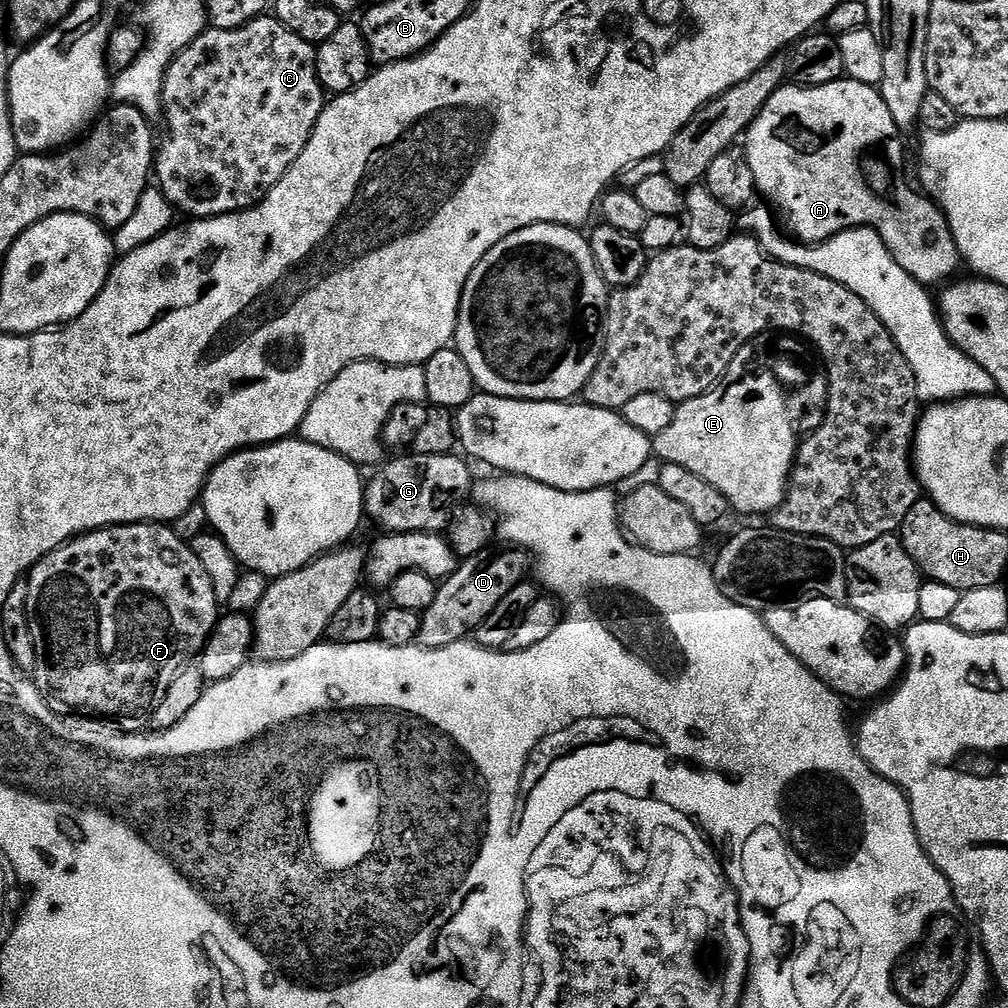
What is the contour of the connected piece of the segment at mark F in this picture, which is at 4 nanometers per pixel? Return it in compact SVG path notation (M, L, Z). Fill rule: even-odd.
M164 522L147 524L116 524L113 528L100 528L67 540L60 548L46 554L26 576L28 582L28 617L30 634L34 634L34 654L38 654L34 683L44 694L50 710L60 716L79 716L107 722L122 732L142 732L149 727L152 712L166 698L170 682L178 678L180 671L204 649L216 623L222 616L222 605L216 600L214 585L206 568L194 554L189 541L178 538L175 527Z

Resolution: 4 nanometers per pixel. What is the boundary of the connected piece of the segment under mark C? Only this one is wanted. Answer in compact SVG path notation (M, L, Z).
M265 14L237 28L209 26L198 38L194 38L194 42L190 42L190 46L186 46L176 55L164 75L160 95L162 120L168 123L168 136L162 137L161 140L159 137L154 148L154 180L177 213L185 212L185 217L208 220L211 216L241 212L260 203L266 194L270 194L270 190L274 190L274 186L278 186L278 182L282 182L282 174L286 174L286 170L294 166L298 154L306 150L306 142L310 142L310 134L326 103L326 93L318 78L316 49L317 45L306 42L306 38L298 38L294 30L286 30L286 26L282 26L282 22L276 19L275 15Z

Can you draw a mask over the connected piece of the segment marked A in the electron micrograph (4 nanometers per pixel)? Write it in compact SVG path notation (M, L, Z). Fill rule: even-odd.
M841 78L829 84L823 84L822 86L810 86L809 88L805 88L798 84L789 83L787 86L779 88L777 92L768 99L766 106L762 106L762 110L754 118L754 122L749 126L746 135L743 137L742 147L748 156L750 170L754 174L757 193L759 193L761 197L765 196L765 198L769 200L765 201L774 209L779 223L783 225L799 243L820 244L822 241L828 240L830 237L843 232L846 228L873 228L882 238L886 250L890 250L893 265L895 265L903 275L912 277L917 285L940 283L940 285L943 285L945 282L951 281L953 277L957 275L955 272L958 271L959 268L962 268L962 257L952 237L952 231L948 225L948 217L940 211L936 201L925 195L923 191L917 190L915 187L912 189L911 186L904 181L904 176L900 173L904 168L904 144L900 141L900 136L902 136L901 129L897 128L894 118L886 106L886 102L880 96L879 87L871 84L863 84L857 80Z

